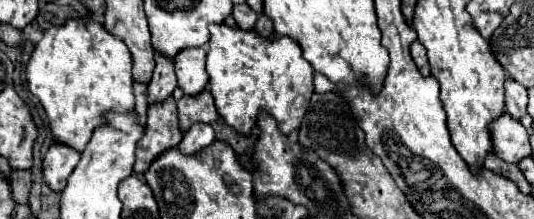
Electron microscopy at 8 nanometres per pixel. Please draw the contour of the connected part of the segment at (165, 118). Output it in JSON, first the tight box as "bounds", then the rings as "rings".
{"bounds":[134,96,182,174],"rings":[[[170,96],[166,102],[150,106],[144,136],[136,144],[134,174],[144,174],[160,154],[176,148],[180,140],[182,132],[178,130],[176,100]]]}

